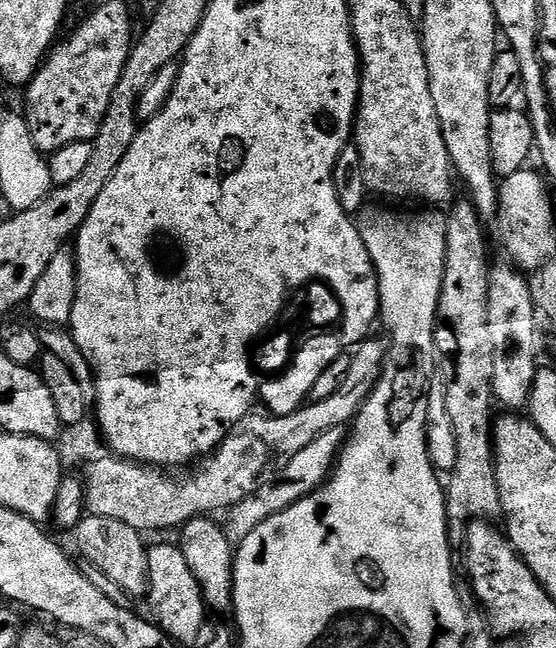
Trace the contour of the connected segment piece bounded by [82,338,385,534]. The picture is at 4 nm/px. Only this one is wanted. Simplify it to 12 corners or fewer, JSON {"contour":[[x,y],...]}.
{"contour":[[373,338],[338,390],[246,414],[181,476],[107,454],[83,465],[86,512],[179,529],[254,494],[355,419],[384,361]]}

